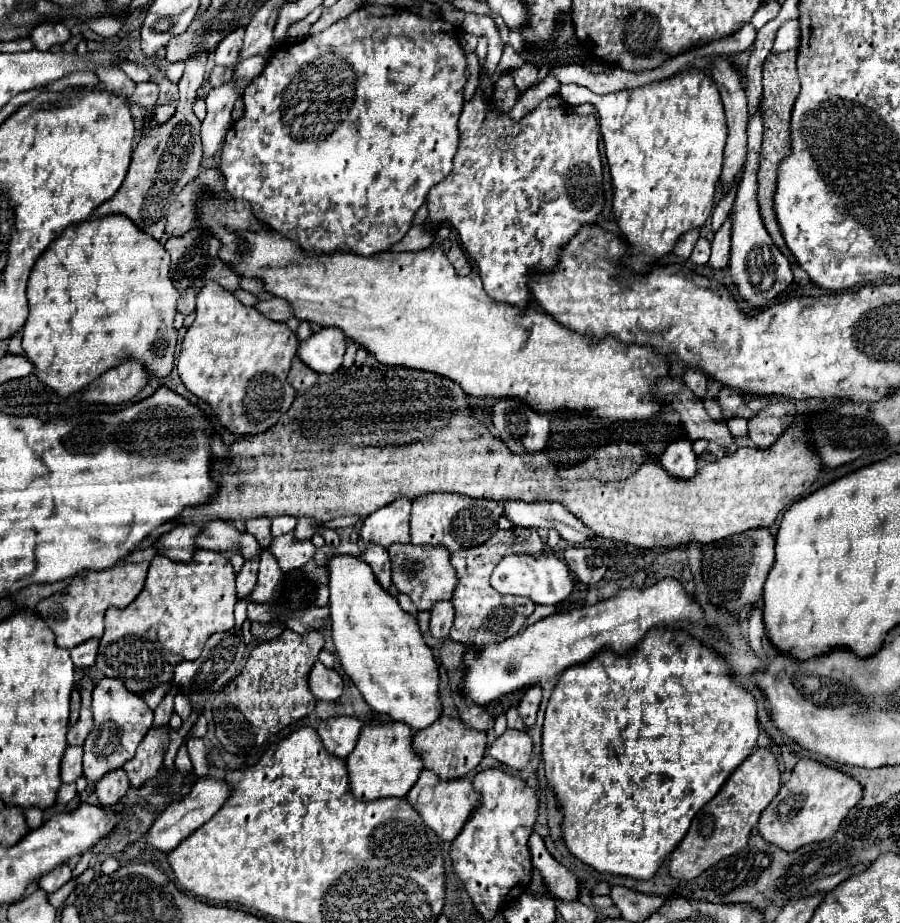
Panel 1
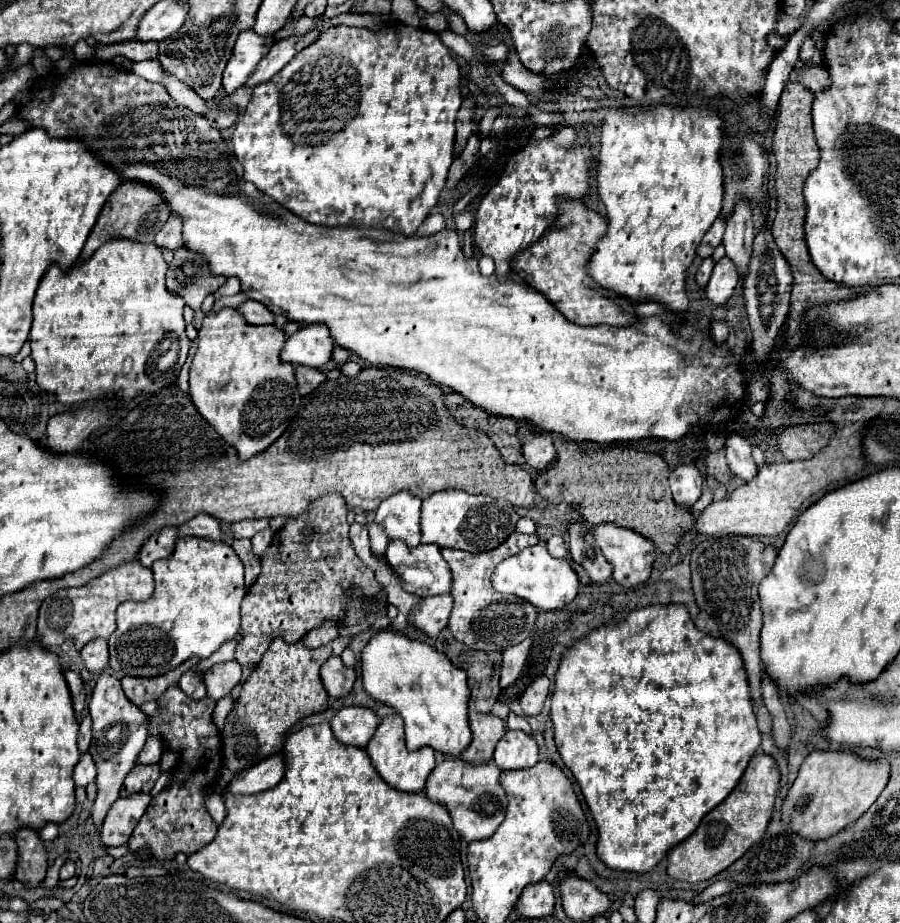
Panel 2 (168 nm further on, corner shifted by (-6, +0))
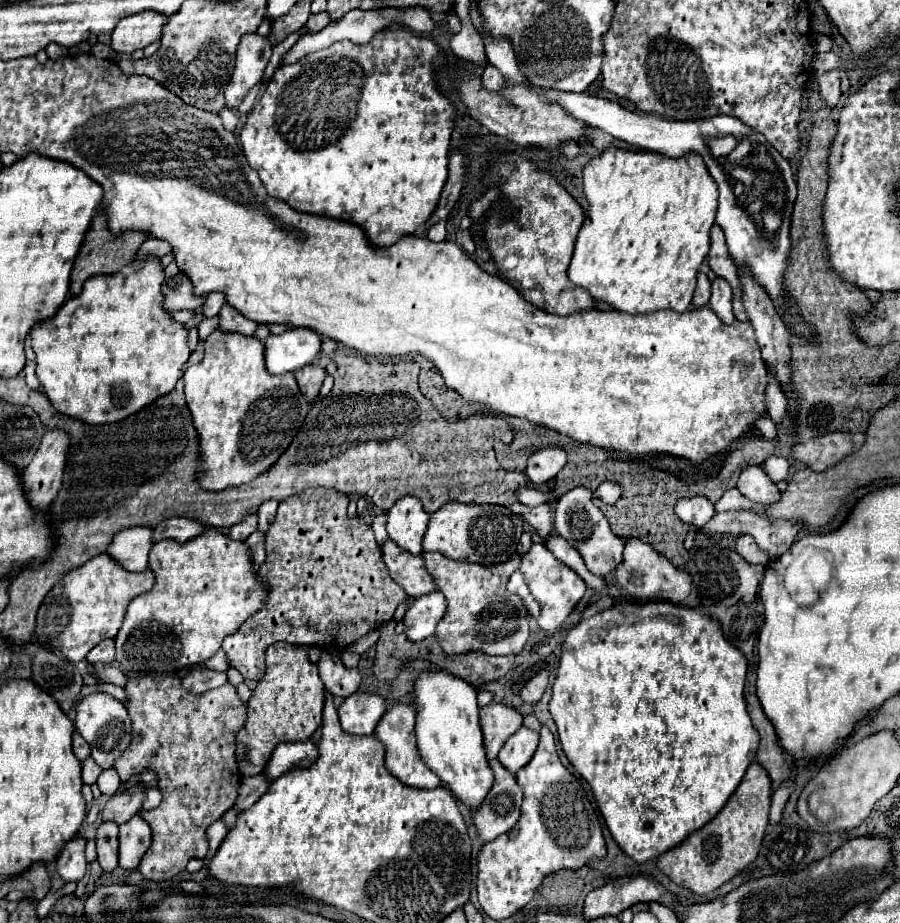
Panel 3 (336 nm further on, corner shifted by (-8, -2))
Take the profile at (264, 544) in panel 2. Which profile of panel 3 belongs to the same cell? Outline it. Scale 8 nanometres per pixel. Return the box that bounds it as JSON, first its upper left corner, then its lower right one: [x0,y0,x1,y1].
[257,501,279,531]

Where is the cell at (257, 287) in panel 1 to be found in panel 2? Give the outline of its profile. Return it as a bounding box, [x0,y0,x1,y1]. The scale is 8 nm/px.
[215,277,241,297]

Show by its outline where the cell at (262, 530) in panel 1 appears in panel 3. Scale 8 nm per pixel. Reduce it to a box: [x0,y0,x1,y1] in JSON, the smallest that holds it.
[229,515,257,541]

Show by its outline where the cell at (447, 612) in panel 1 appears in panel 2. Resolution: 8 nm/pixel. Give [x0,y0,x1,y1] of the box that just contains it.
[411,595,453,637]

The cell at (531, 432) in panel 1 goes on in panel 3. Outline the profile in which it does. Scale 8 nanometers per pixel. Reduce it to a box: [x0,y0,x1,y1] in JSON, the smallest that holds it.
[527,447,567,483]

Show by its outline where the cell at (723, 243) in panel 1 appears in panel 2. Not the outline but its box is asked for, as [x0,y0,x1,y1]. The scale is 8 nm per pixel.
[705,257,739,305]

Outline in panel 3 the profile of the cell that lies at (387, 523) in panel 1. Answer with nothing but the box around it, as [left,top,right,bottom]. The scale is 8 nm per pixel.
[387,497,429,555]

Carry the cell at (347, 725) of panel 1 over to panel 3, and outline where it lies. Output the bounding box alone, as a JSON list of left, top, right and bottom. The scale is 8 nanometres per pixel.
[337,691,387,735]

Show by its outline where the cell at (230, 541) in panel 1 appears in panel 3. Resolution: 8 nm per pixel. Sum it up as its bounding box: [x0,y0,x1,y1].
[153,519,203,543]

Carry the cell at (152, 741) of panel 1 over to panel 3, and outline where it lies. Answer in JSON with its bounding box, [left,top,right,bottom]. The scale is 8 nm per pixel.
[101,785,145,825]

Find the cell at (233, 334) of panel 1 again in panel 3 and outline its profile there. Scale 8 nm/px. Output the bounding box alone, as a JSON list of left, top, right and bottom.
[183,331,309,491]

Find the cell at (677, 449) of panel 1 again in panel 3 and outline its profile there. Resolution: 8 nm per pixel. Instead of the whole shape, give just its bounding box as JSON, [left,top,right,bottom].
[675,495,715,527]

